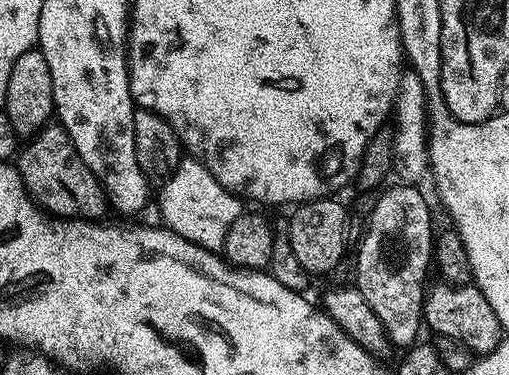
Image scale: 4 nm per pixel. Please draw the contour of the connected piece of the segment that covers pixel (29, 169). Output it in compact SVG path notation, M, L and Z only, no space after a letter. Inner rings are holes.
M57 122L47 124L25 141L24 147L17 153L16 167L30 199L43 212L55 218L79 216L94 222L101 217L98 215L102 211L107 211L108 201L101 184L78 156L70 135Z

